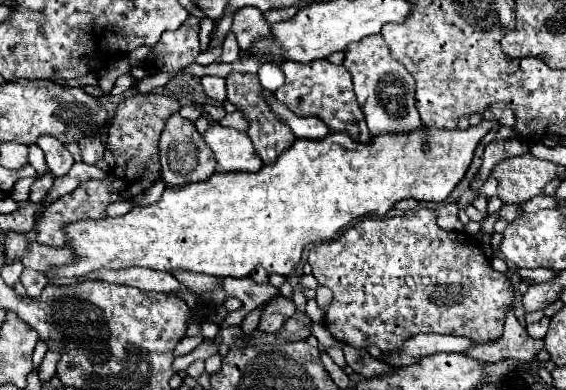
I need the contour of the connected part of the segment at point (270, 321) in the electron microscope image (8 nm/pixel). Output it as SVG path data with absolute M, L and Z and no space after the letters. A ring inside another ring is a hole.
M277 296L273 298L267 308L263 310L261 322L259 322L259 330L261 332L279 332L283 328L283 324L295 314L295 304L293 300L287 300L285 296Z

